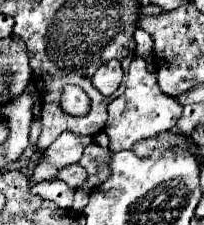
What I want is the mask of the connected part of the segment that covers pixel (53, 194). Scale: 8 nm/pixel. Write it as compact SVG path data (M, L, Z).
M61 180L31 184L31 192L37 196L43 196L45 200L55 202L59 208L71 208L71 204L73 204L73 190L67 184L63 184Z

